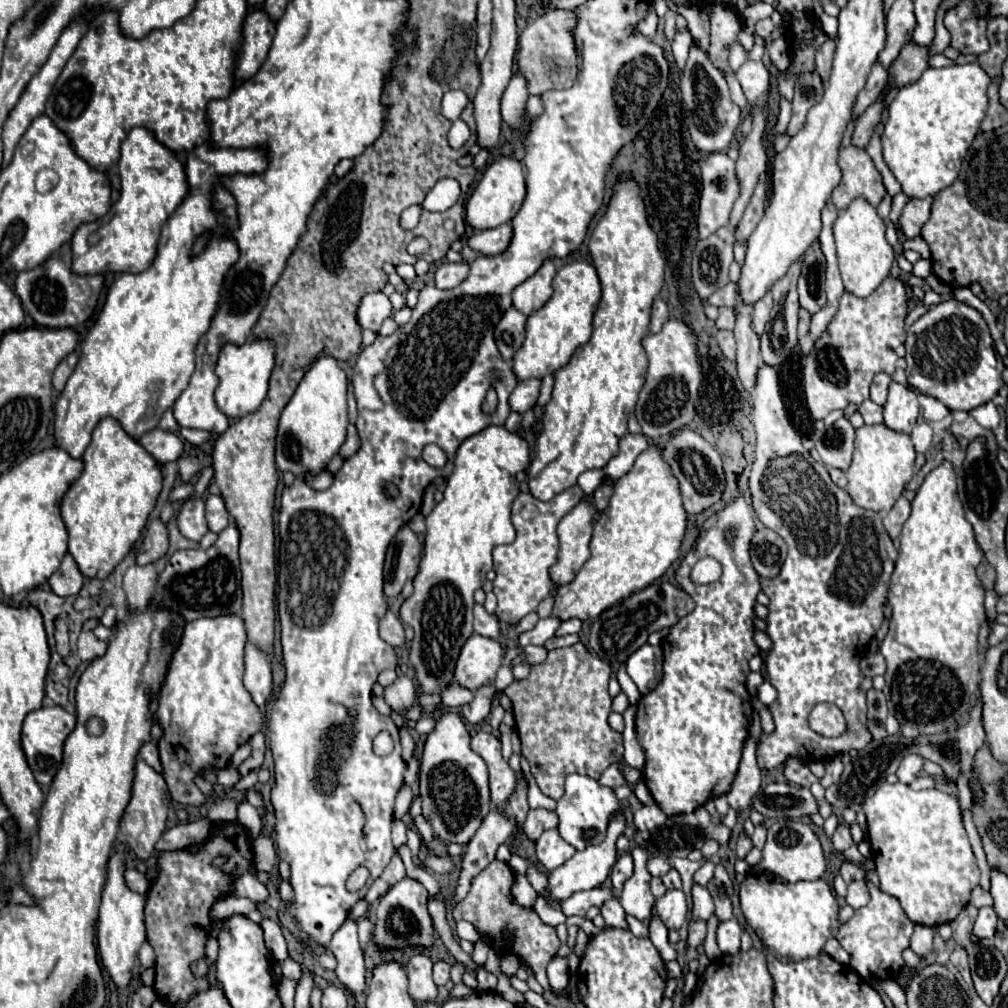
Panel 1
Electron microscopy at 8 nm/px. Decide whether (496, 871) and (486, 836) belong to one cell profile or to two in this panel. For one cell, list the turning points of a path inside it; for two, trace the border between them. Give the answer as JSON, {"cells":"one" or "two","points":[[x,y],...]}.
{"cells":"two","points":[[453,906],[457,905],[458,901],[461,901],[462,897],[466,896],[466,893],[469,893],[471,880],[496,859]]}

